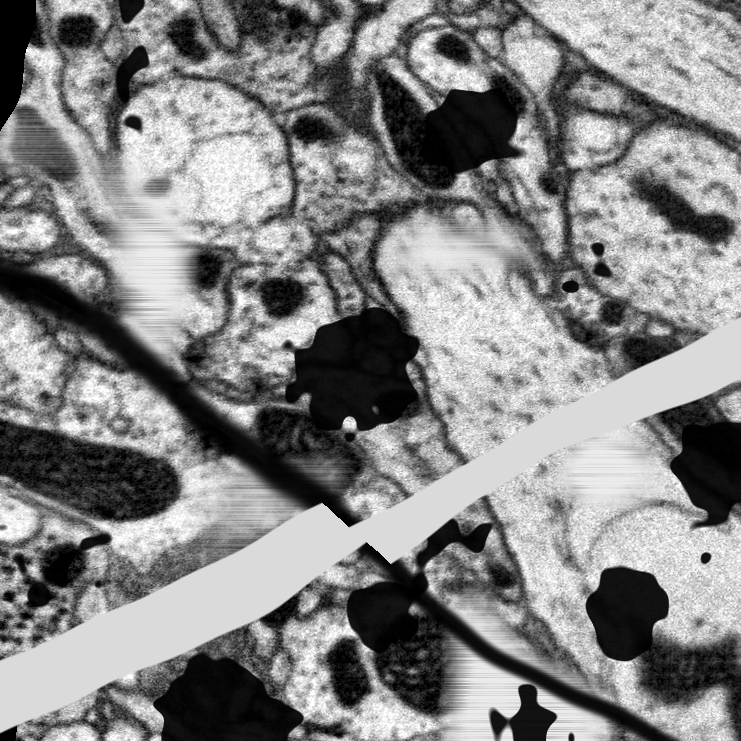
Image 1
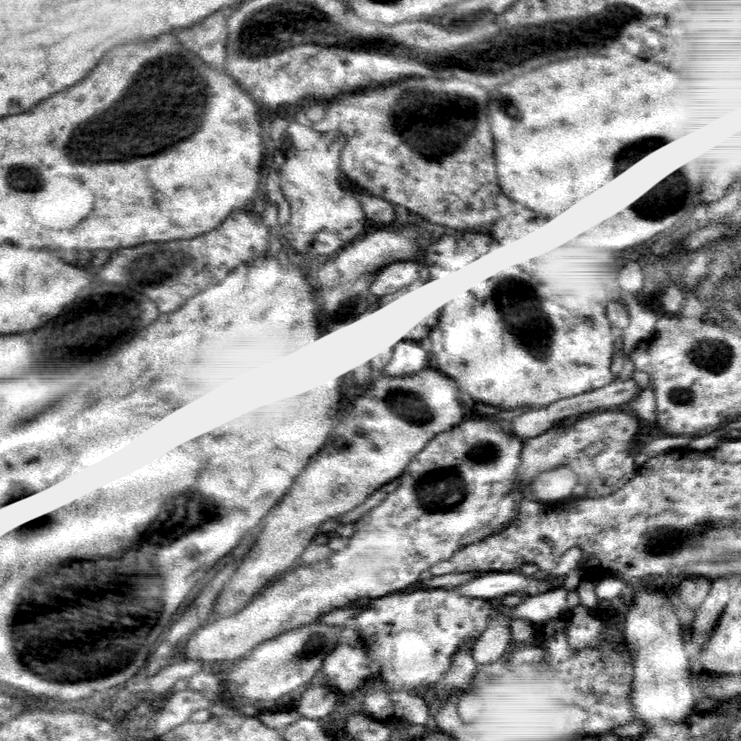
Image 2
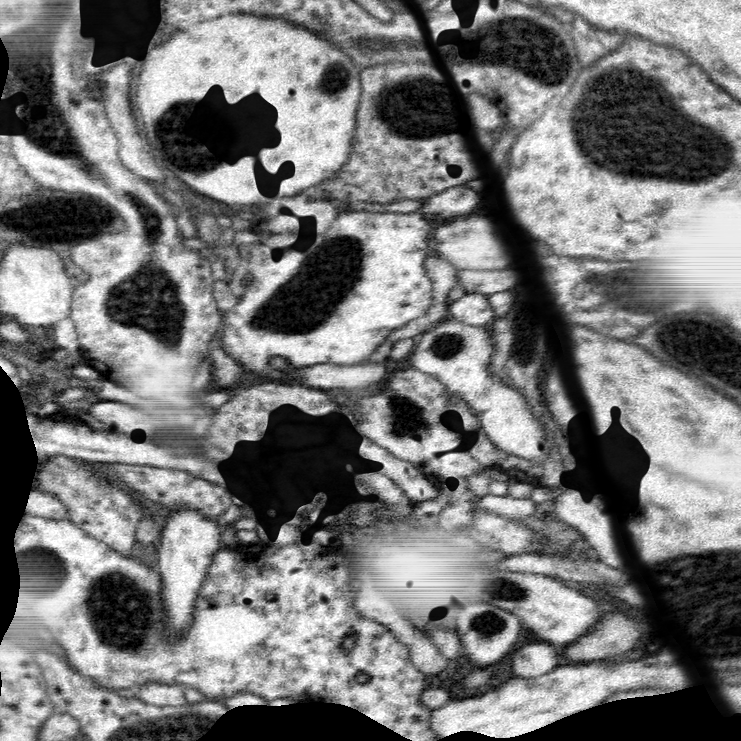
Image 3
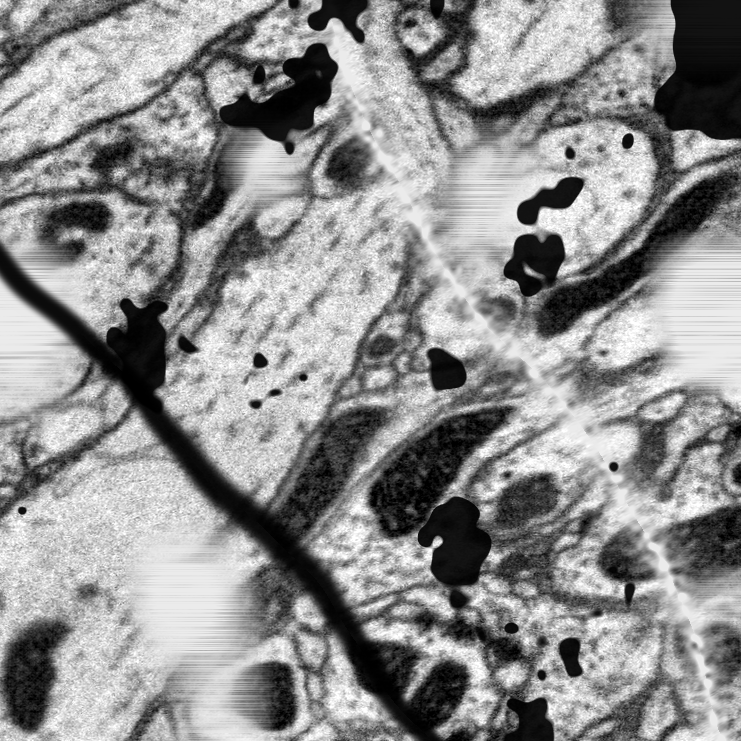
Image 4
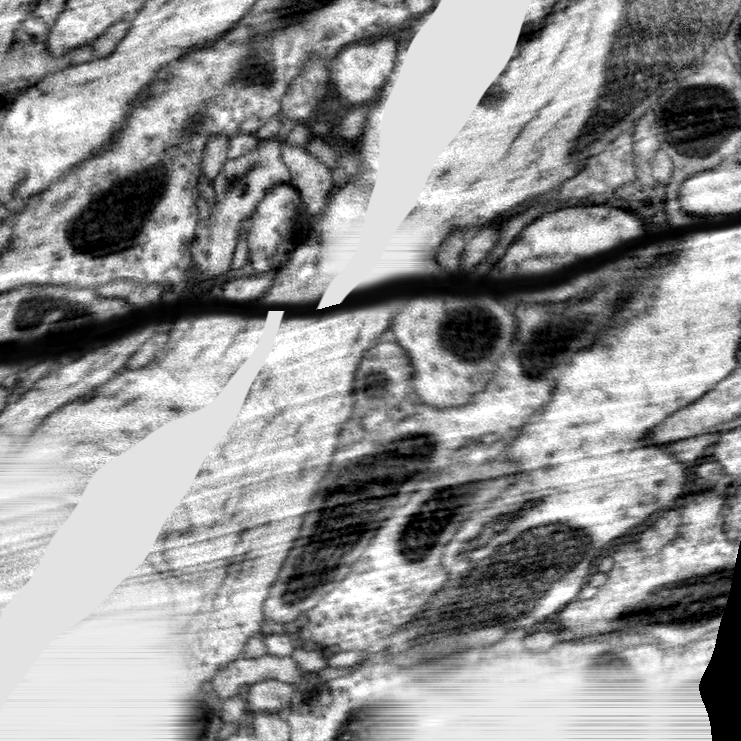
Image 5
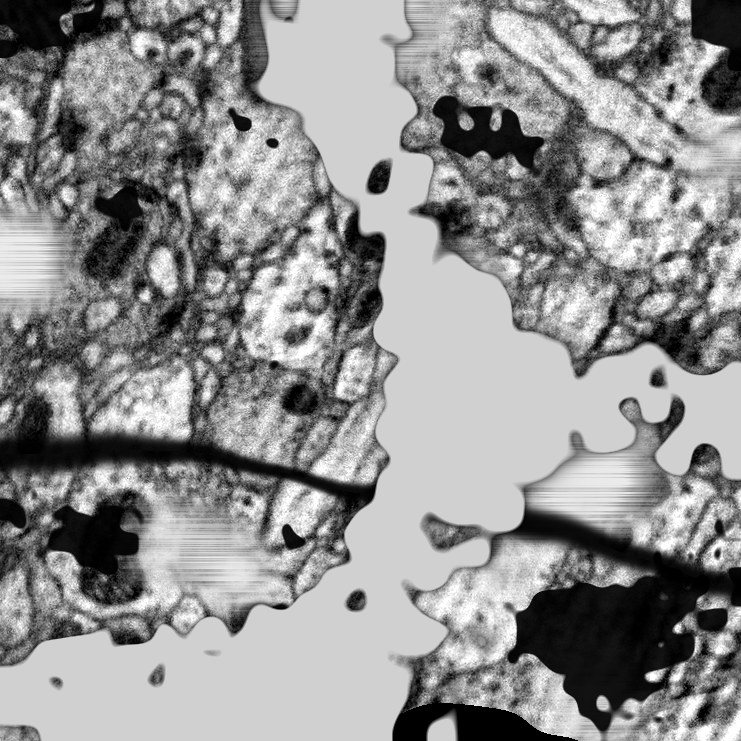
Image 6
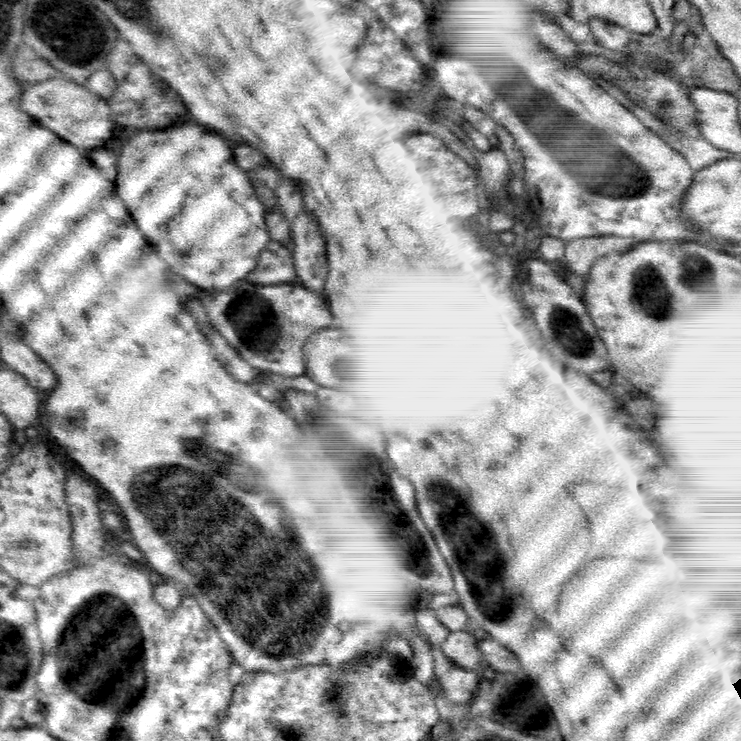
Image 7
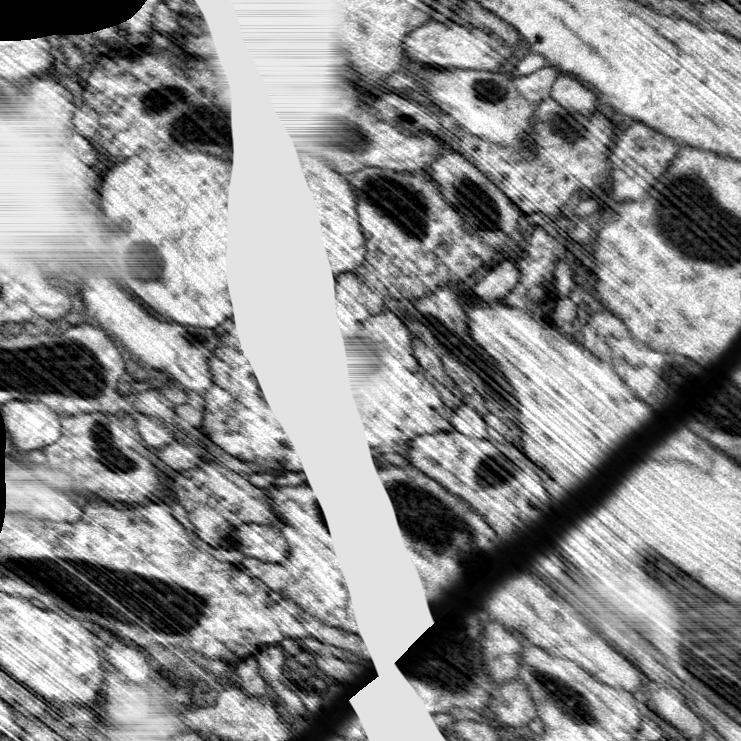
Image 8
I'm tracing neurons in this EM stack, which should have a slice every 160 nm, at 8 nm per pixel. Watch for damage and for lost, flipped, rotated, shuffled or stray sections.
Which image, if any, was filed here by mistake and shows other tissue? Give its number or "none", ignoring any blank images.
6

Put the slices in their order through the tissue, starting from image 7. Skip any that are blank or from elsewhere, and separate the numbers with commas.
7, 5, 4, 1, 8, 2, 3

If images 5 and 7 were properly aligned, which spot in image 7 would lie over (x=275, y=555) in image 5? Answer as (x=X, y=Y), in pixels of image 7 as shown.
(x=445, y=535)

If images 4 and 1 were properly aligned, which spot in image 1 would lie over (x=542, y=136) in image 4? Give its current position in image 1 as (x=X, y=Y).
(x=235, y=97)

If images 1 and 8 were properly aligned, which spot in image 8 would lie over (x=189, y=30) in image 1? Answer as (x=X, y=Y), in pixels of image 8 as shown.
(x=168, y=108)

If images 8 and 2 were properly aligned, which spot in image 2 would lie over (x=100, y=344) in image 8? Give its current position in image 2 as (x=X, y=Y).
(x=712, y=280)

